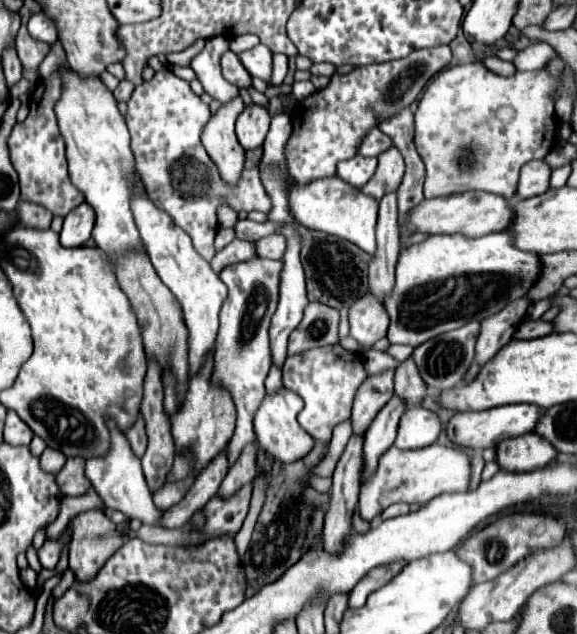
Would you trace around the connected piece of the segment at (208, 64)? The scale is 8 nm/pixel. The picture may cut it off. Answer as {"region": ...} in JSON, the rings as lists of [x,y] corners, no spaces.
{"region":[[[209,38],[203,52],[191,62],[191,68],[195,70],[197,80],[203,84],[205,92],[223,104],[231,102],[239,94],[239,88],[225,82],[219,70],[219,58],[223,52],[227,52],[227,48],[227,38]]]}

